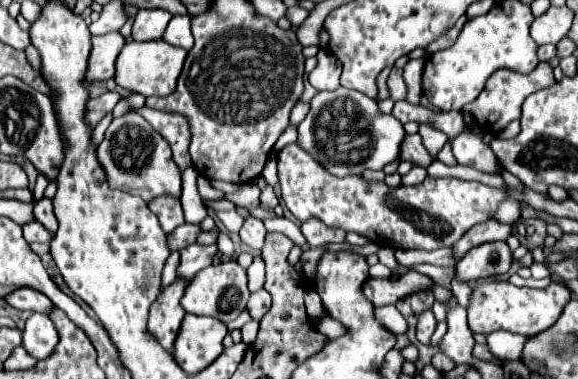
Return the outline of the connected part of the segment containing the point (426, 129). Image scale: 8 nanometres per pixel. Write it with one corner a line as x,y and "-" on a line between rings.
420,124
420,130
418,130
418,134
422,136
422,140
424,140
424,146
428,148
428,152
436,158
436,154
440,152
440,146
444,146
444,142
448,140
448,136
442,132
442,130
438,130
438,128
434,128
432,124

